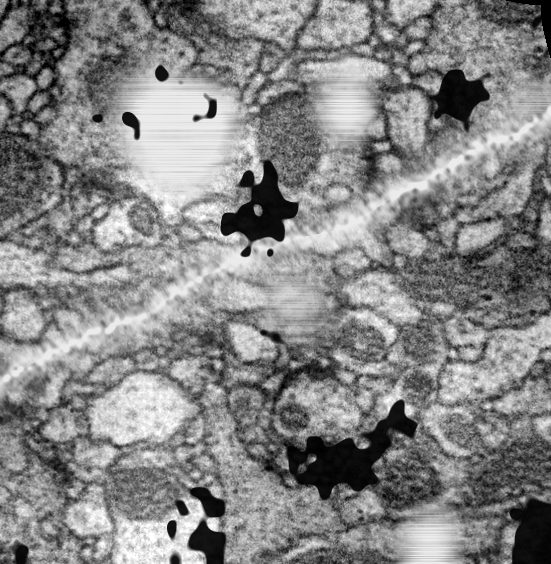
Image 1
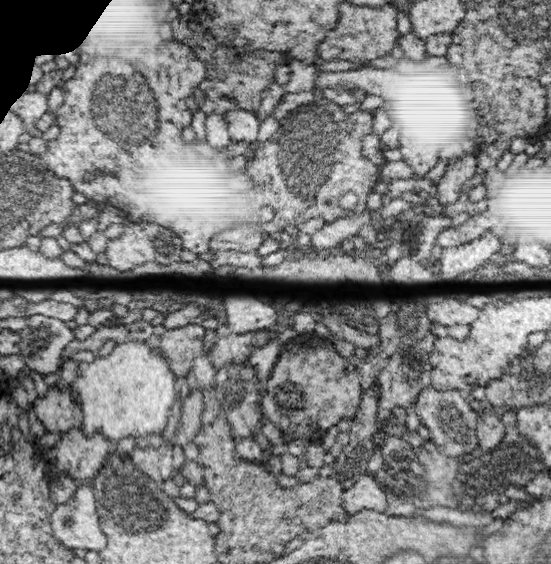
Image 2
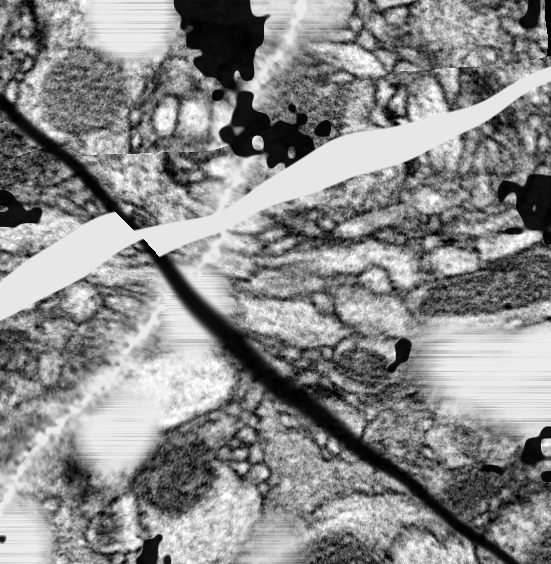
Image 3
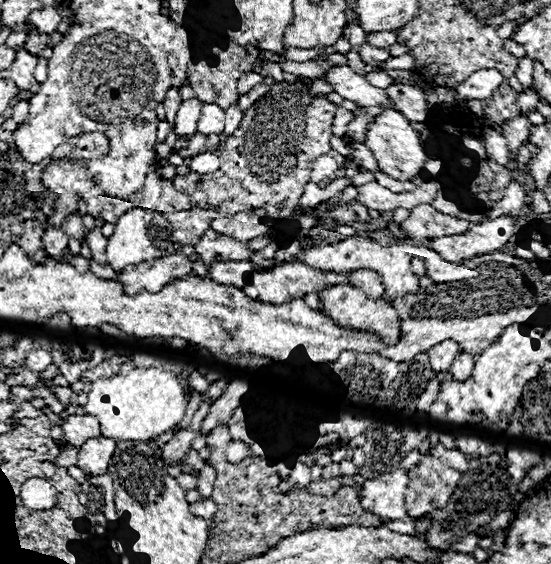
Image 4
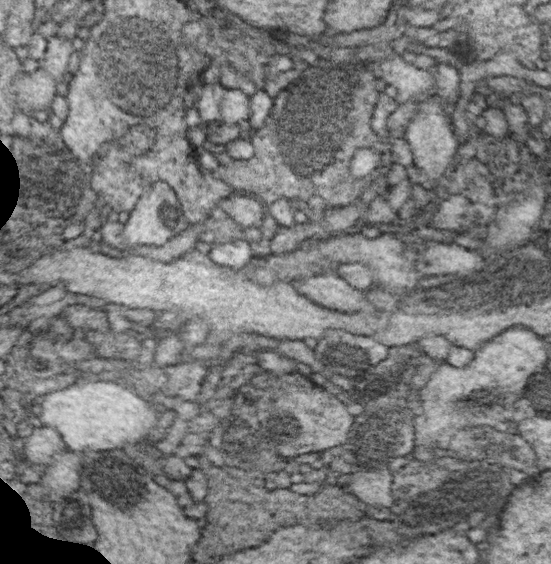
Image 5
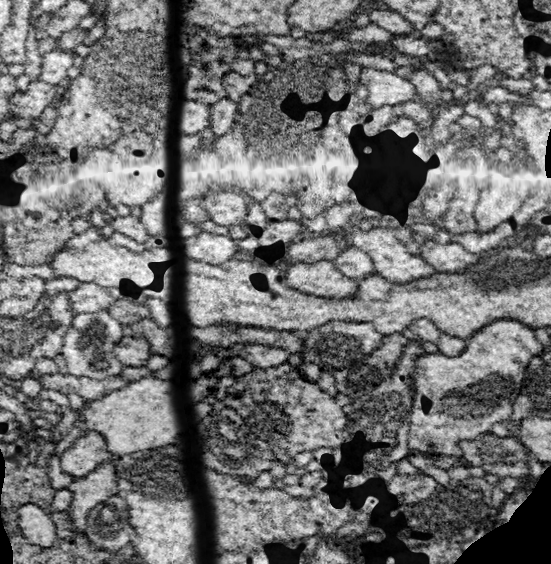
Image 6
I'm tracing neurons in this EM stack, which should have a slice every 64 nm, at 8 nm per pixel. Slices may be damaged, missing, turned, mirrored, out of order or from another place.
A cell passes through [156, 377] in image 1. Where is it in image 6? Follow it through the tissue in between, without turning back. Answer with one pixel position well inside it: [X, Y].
[146, 416]

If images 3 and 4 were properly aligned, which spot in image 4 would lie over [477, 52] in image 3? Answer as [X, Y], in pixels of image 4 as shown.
[480, 74]

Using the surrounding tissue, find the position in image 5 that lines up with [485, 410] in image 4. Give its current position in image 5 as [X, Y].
[490, 390]

